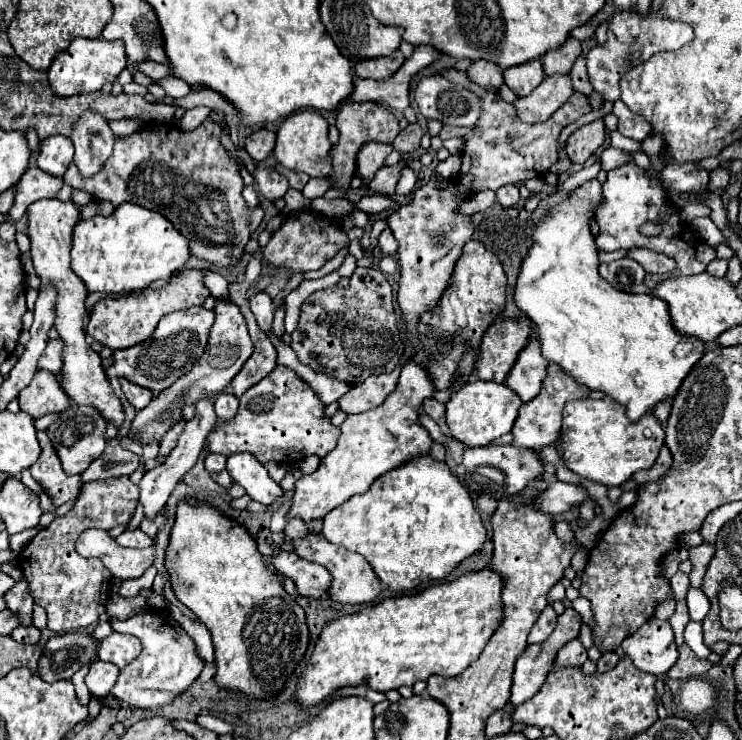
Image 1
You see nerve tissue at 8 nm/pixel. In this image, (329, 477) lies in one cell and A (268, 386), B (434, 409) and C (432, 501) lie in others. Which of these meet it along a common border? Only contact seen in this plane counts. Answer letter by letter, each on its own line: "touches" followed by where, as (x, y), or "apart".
A: touches (335, 445)
B: touches (424, 401)
C: touches (372, 482)

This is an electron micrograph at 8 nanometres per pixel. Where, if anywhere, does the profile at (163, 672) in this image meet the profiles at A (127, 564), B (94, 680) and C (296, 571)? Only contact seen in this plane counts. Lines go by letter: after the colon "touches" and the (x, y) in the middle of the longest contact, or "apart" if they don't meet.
A: apart
B: touches (114, 682)
C: apart

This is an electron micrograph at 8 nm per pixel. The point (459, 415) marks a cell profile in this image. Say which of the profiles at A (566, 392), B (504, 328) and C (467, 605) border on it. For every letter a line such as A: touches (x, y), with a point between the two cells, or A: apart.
A: touches (515, 417)
B: touches (489, 380)
C: apart

